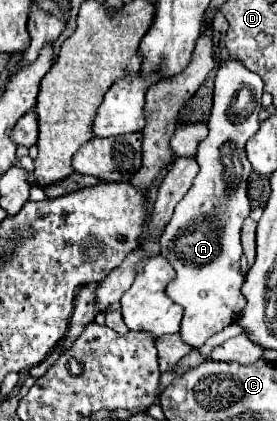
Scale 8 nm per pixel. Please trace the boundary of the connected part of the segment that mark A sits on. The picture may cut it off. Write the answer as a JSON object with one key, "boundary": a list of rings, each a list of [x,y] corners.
{"boundary":[[[229,59],[219,67],[215,75],[213,109],[207,119],[209,135],[201,141],[195,157],[201,171],[191,191],[177,203],[173,219],[159,239],[161,255],[175,269],[175,277],[167,285],[167,295],[185,309],[179,335],[191,347],[201,347],[211,335],[235,323],[245,307],[245,297],[241,293],[245,277],[239,269],[239,233],[243,219],[251,211],[247,177],[253,171],[245,155],[245,145],[259,129],[257,113],[261,109],[261,95],[261,77],[245,69],[239,61]]]}

